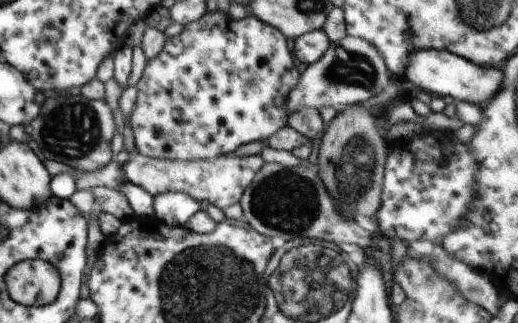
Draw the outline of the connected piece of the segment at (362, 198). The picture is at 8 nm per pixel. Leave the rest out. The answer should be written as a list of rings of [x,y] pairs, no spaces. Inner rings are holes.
[[[350,105],[336,114],[335,118],[326,125],[326,129],[321,134],[320,151],[318,154],[318,170],[321,182],[327,187],[329,196],[335,201],[335,206],[343,218],[353,218],[362,214],[365,216],[375,216],[382,201],[380,196],[384,181],[384,168],[388,154],[389,143],[377,131],[375,117],[367,108],[363,106]]]

